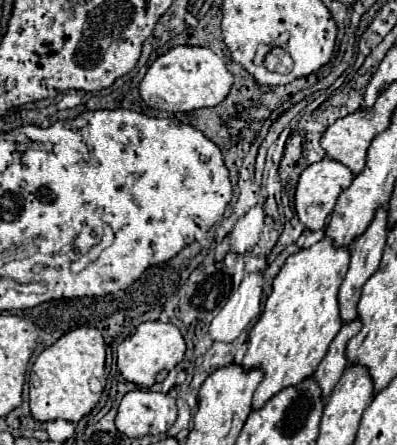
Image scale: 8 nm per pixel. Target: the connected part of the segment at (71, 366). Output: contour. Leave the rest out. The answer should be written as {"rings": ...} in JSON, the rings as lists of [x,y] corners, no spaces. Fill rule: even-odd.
{"rings":[[[77,328],[61,336],[55,344],[45,348],[37,356],[31,368],[31,374],[35,376],[35,380],[29,386],[31,416],[39,422],[53,420],[79,422],[95,408],[95,404],[101,398],[105,385],[104,380],[101,380],[103,366],[105,366],[105,342],[97,328]],[[91,380],[100,382],[97,381],[97,385],[92,387]]]}

